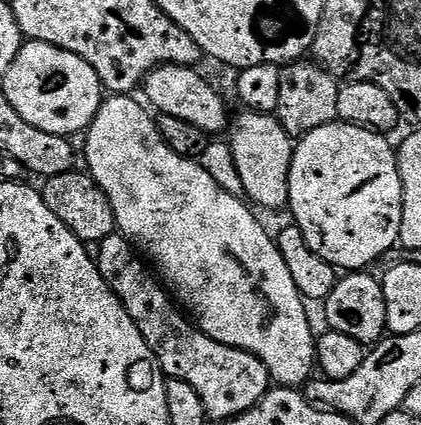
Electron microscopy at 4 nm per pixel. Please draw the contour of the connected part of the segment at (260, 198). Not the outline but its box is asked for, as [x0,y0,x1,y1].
[227,111,295,210]

